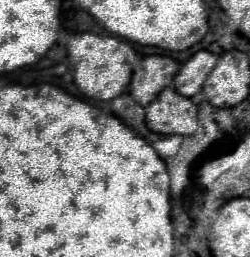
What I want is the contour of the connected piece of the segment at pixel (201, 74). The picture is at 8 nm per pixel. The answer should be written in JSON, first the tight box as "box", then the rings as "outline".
{"box":[173,50,217,96],"outline":[[[199,50],[195,52],[179,70],[179,74],[173,80],[173,88],[183,94],[183,96],[193,96],[197,92],[201,92],[205,78],[209,76],[209,72],[215,68],[217,64],[217,56],[207,52],[207,50]]]}

